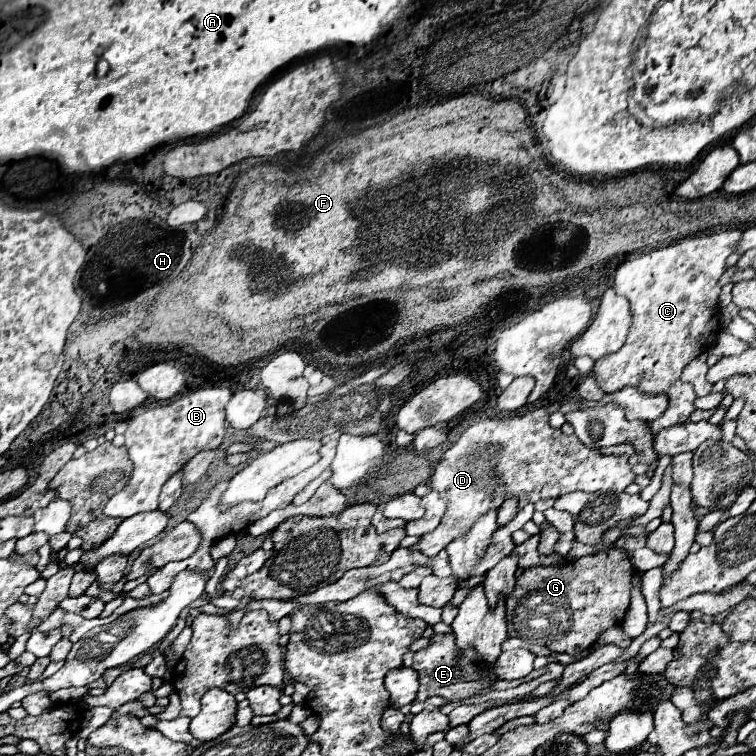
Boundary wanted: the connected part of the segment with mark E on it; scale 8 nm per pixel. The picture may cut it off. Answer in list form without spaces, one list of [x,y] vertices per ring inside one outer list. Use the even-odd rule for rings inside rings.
[[[433,634],[429,638],[429,646],[415,652],[413,668],[419,674],[419,700],[427,700],[431,696],[441,696],[445,700],[459,700],[469,698],[475,694],[485,692],[487,688],[493,688],[493,684],[499,680],[495,674],[495,666],[487,670],[487,666],[475,666],[475,654],[463,654],[459,658],[459,648],[455,646],[455,634]]]

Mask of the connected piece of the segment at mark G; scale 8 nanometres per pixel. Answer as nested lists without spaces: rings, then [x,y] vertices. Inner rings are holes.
[[[617,542],[603,546],[599,552],[583,556],[563,566],[535,566],[527,568],[515,582],[513,592],[507,596],[507,634],[527,638],[529,644],[541,644],[555,652],[579,654],[595,644],[599,634],[607,628],[619,626],[629,608],[633,588],[633,564],[629,552],[619,548]]]

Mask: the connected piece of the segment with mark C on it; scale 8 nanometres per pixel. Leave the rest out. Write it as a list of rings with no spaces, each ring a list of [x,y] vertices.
[[[725,230],[717,232],[717,248],[723,248],[723,252],[711,252],[711,236],[697,236],[683,240],[679,244],[651,250],[647,254],[641,254],[631,262],[631,290],[623,290],[623,296],[631,304],[631,328],[627,334],[627,342],[621,350],[615,354],[609,354],[607,358],[601,358],[595,362],[595,378],[597,384],[605,394],[617,392],[624,386],[632,385],[643,394],[665,394],[669,398],[669,406],[649,424],[649,430],[653,436],[657,436],[659,430],[665,430],[673,424],[685,422],[689,414],[695,410],[693,400],[695,394],[691,386],[681,382],[683,368],[697,356],[701,356],[705,350],[709,350],[715,344],[717,334],[721,332],[719,326],[719,314],[717,314],[717,298],[719,298],[719,278],[725,272],[725,260],[729,254],[737,252],[737,246],[721,246],[721,234],[741,234],[741,230]]]

